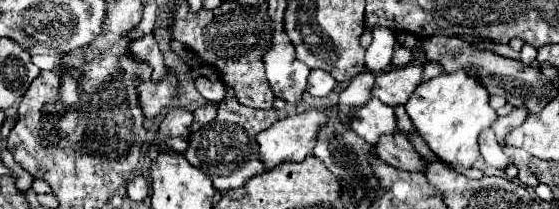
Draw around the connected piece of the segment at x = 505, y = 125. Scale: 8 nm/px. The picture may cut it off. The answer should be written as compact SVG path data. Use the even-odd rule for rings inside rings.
M515 107L511 113L507 113L507 115L503 115L503 117L497 117L497 119L495 119L493 129L495 129L497 139L499 139L499 143L501 143L501 145L503 145L505 135L507 135L511 129L519 127L519 125L527 119L527 115L529 115L529 109L519 109L519 107Z

